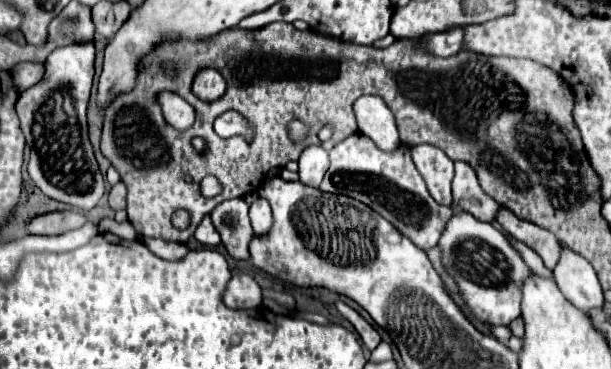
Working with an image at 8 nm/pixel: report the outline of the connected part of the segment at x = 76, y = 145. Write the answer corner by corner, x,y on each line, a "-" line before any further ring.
94,40
56,48
46,58
44,78
24,90
16,110
28,146
32,146
28,172
34,184
52,200
80,210
92,210
104,194
104,176
98,170
86,124
86,108
94,78

